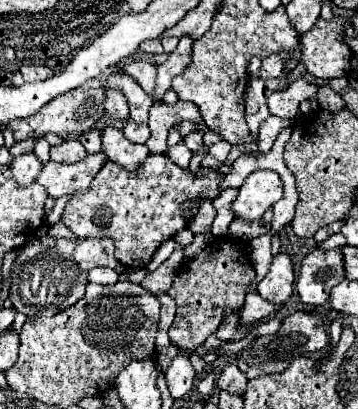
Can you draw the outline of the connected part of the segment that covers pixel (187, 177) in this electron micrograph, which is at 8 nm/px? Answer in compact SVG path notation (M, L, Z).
M168 155L148 157L140 175L136 177L126 173L114 161L106 161L106 165L94 177L90 189L70 197L62 221L78 237L112 237L116 243L114 257L118 257L124 267L144 269L158 245L186 227L188 217L180 211L180 205L188 199L194 201L200 197L218 197L220 179L222 175L218 171L210 171L204 177L194 177L194 173L188 169L180 169L176 163L172 163Z

